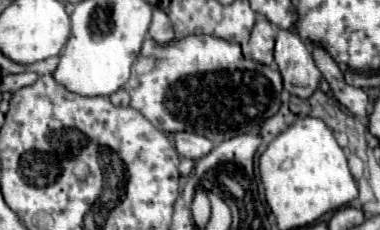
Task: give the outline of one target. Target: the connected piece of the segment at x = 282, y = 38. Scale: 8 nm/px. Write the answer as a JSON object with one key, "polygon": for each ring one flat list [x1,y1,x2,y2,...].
{"polygon":[[278,30,274,60,284,80,284,88,298,96,310,98,320,82,320,70,316,68,308,46,292,30]]}

